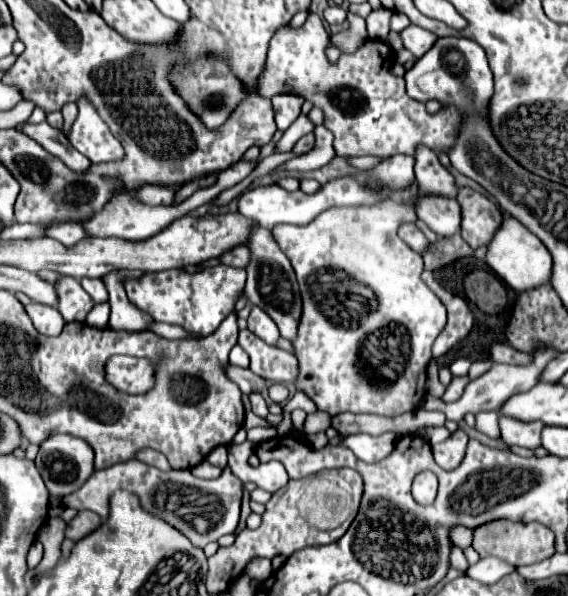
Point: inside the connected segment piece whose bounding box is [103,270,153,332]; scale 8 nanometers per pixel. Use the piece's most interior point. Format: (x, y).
(125, 316)

